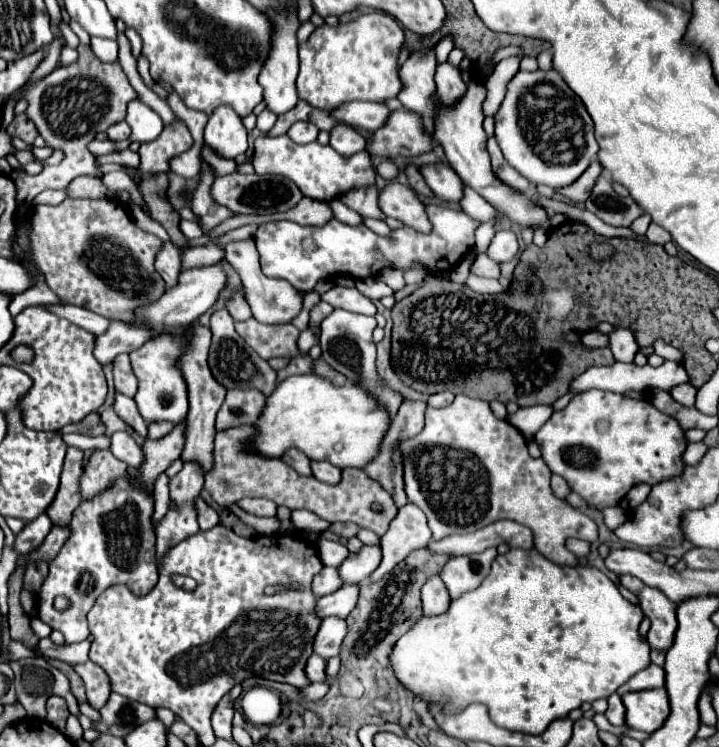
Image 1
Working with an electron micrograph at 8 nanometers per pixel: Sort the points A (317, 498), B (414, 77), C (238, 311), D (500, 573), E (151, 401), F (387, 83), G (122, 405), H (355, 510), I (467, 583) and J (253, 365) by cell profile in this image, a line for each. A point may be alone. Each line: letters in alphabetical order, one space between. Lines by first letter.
A H
B
C
D
E
F
G
I
J

